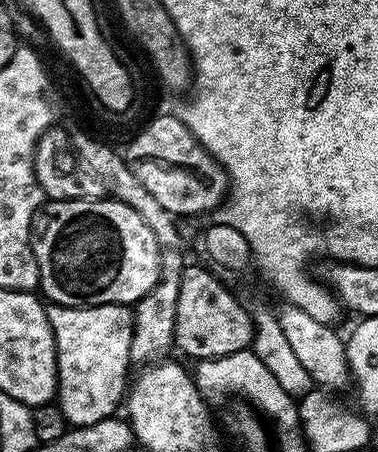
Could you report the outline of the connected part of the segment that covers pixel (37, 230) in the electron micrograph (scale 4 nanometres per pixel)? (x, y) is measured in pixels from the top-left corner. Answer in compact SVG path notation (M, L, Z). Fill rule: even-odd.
M111 197L45 202L34 220L32 252L38 261L39 290L49 304L58 307L93 307L107 303L135 305L154 289L160 272L160 250L154 233L150 233L150 225L146 225L130 205Z

